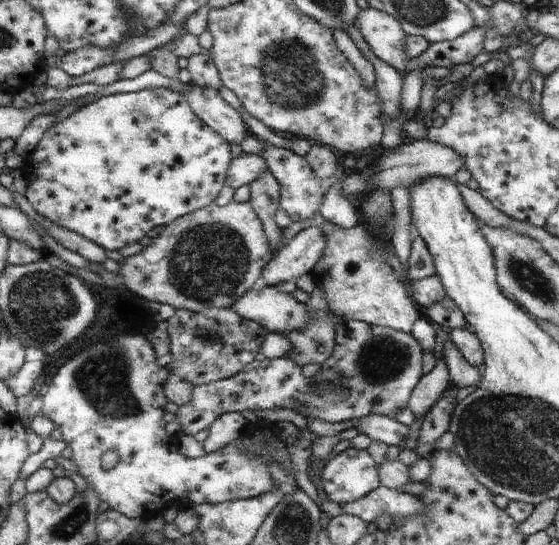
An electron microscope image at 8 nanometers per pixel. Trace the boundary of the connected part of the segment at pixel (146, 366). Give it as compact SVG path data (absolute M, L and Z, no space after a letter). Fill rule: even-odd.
M130 332L120 333L114 343L96 343L76 353L58 369L58 377L50 382L48 391L42 397L42 411L69 443L78 473L99 493L101 501L126 517L141 519L161 514L167 505L181 501L194 507L249 500L279 491L269 465L262 458L245 452L242 446L230 444L199 458L187 458L180 453L179 438L168 435L164 427L164 405L169 402L164 395L164 385L173 380L168 363L159 359L148 337L141 332ZM112 449L119 454L119 462L104 471L102 457Z

